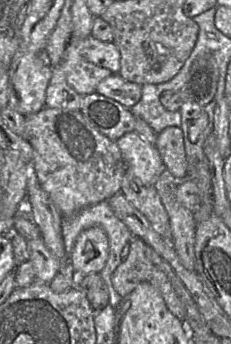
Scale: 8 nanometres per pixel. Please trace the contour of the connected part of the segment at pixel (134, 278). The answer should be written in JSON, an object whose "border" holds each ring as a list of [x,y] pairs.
{"border":[[[132,237],[129,253],[111,275],[111,282],[117,293],[124,297],[139,283],[149,282],[158,289],[168,310],[185,323],[186,311],[176,295],[166,274],[154,265],[145,255],[144,241]]]}

